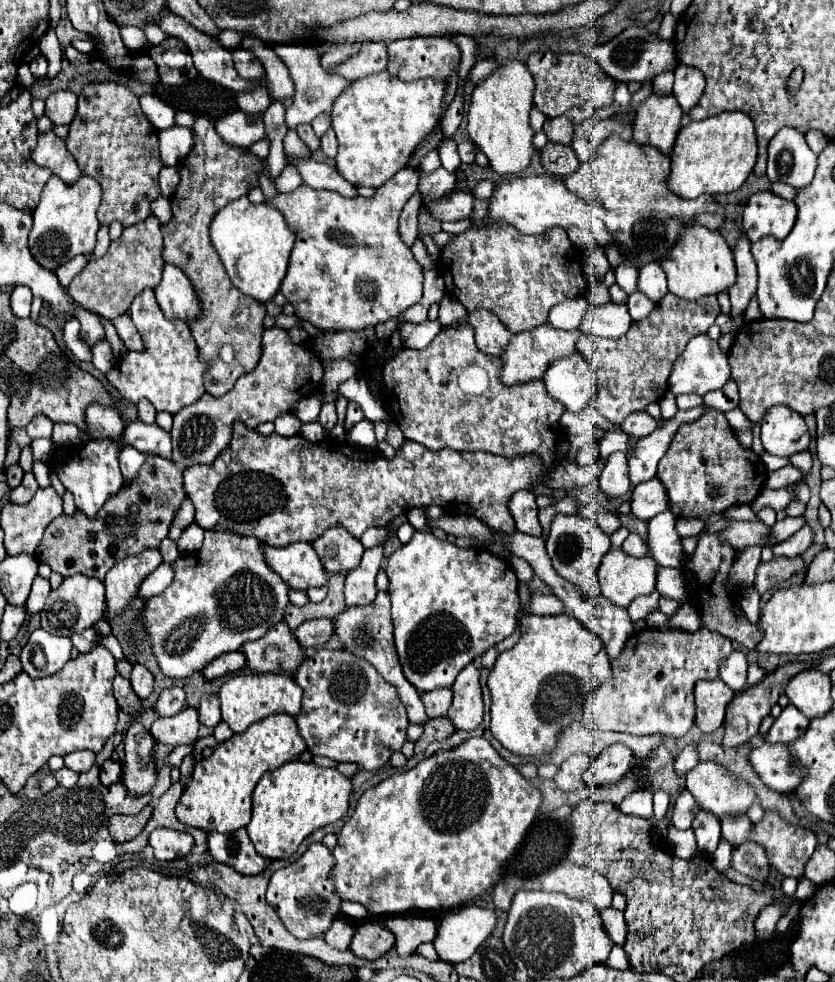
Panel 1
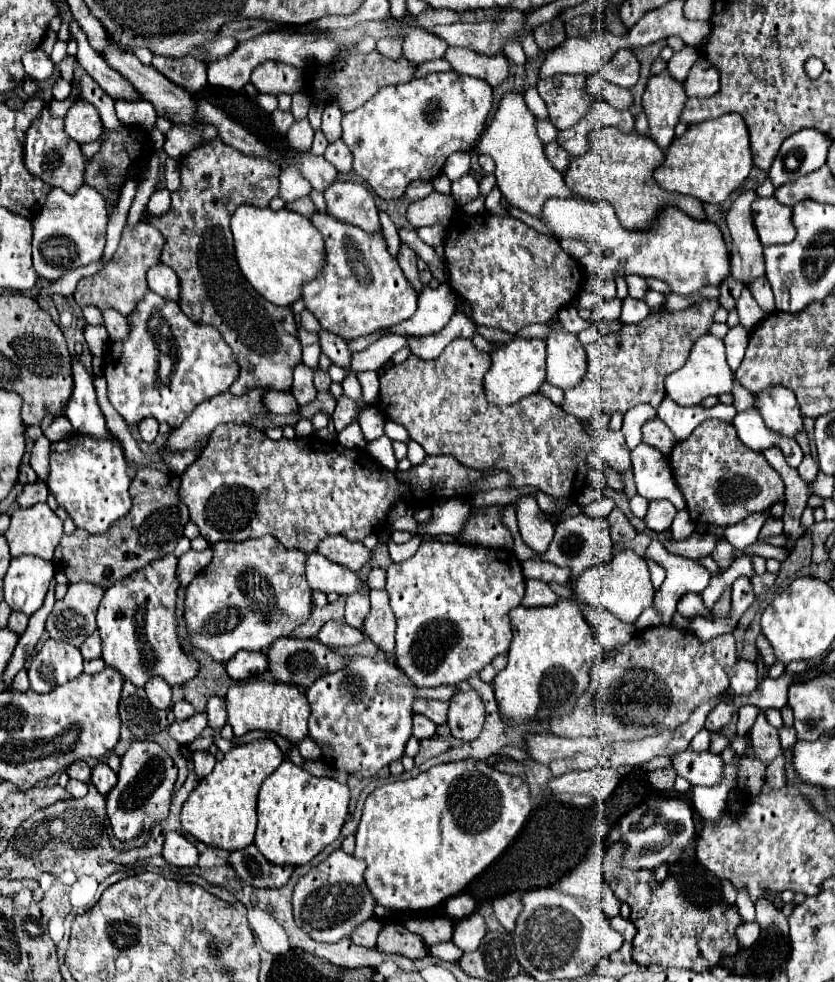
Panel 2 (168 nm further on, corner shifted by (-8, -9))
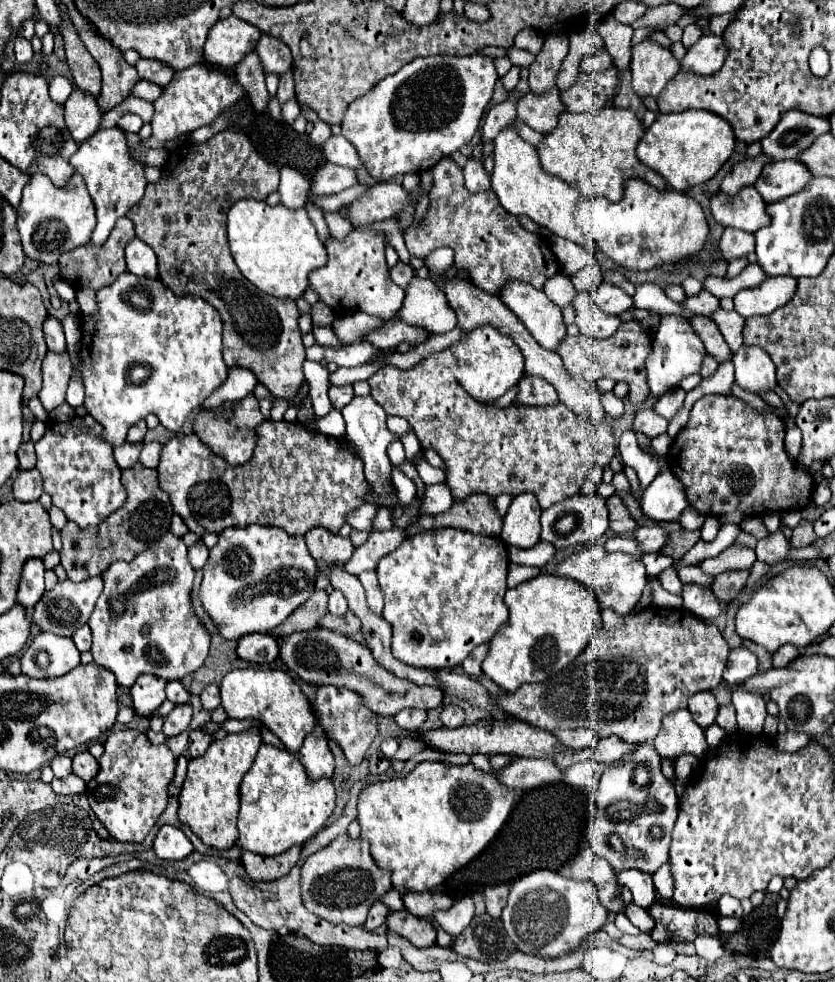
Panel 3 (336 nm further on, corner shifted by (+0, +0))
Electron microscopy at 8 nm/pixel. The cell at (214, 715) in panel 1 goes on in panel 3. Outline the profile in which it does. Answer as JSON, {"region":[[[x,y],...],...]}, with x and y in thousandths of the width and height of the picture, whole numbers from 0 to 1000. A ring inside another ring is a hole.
{"region":[[[260,698],[246,700],[243,706],[241,706],[241,716],[243,716],[243,722],[248,722],[248,724],[255,724],[257,720],[262,720],[262,716],[265,716],[262,700]]]}

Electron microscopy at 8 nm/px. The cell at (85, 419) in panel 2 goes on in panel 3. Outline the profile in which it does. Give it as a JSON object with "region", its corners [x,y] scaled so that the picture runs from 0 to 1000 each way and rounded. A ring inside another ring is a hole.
{"region":[[[56,323],[56,331],[54,331],[54,347],[56,347],[56,353],[61,357],[80,357],[80,349],[78,349],[78,339],[75,339],[75,333],[73,329],[66,325],[66,323]]]}

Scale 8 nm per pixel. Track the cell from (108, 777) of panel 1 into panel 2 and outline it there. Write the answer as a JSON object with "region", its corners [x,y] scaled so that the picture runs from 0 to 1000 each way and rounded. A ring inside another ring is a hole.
{"region":[[[119,776],[111,784],[109,784],[109,798],[121,807],[121,809],[128,809],[140,796],[140,788],[126,778],[126,776]]]}

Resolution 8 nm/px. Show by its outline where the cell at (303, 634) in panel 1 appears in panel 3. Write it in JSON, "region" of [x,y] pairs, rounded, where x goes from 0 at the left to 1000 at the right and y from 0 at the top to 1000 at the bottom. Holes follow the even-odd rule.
{"region":[[[392,624],[389,628],[382,630],[382,638],[389,638],[394,643],[406,643],[406,645],[420,649],[430,643],[430,632],[425,630],[423,624],[416,624],[413,628],[399,628],[396,624]]]}

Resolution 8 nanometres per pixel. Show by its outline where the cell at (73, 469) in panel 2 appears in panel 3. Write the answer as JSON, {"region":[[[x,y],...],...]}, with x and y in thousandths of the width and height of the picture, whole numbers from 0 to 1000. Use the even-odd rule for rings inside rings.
{"region":[[[90,423],[78,431],[59,429],[54,443],[42,451],[42,461],[54,502],[59,502],[63,514],[95,537],[123,533],[150,512],[145,478],[138,471],[135,455],[123,447],[123,433],[111,425]]]}

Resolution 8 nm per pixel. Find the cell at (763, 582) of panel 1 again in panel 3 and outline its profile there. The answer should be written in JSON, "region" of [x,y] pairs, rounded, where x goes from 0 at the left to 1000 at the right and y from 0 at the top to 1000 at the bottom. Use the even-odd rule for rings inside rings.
{"region":[[[868,581],[856,588],[854,604],[861,612],[875,612],[895,594],[897,581]]]}

